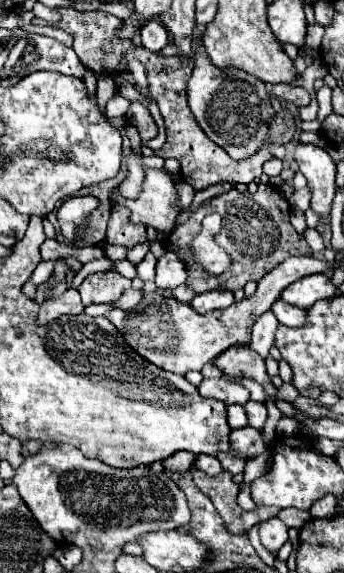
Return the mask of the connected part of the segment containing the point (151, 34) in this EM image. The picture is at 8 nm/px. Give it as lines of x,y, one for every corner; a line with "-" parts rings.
150,20
142,28
142,46
152,52
160,52
168,44
168,30
160,20

